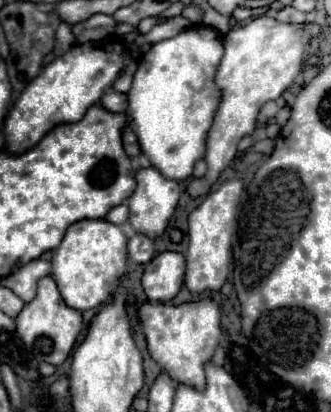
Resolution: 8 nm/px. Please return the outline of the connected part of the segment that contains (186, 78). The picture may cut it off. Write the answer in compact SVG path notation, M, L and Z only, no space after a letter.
M191 26L175 38L153 44L133 76L133 114L129 90L129 124L139 138L151 166L169 180L187 180L193 166L205 154L205 136L219 104L213 76L223 56L219 32L209 26Z

